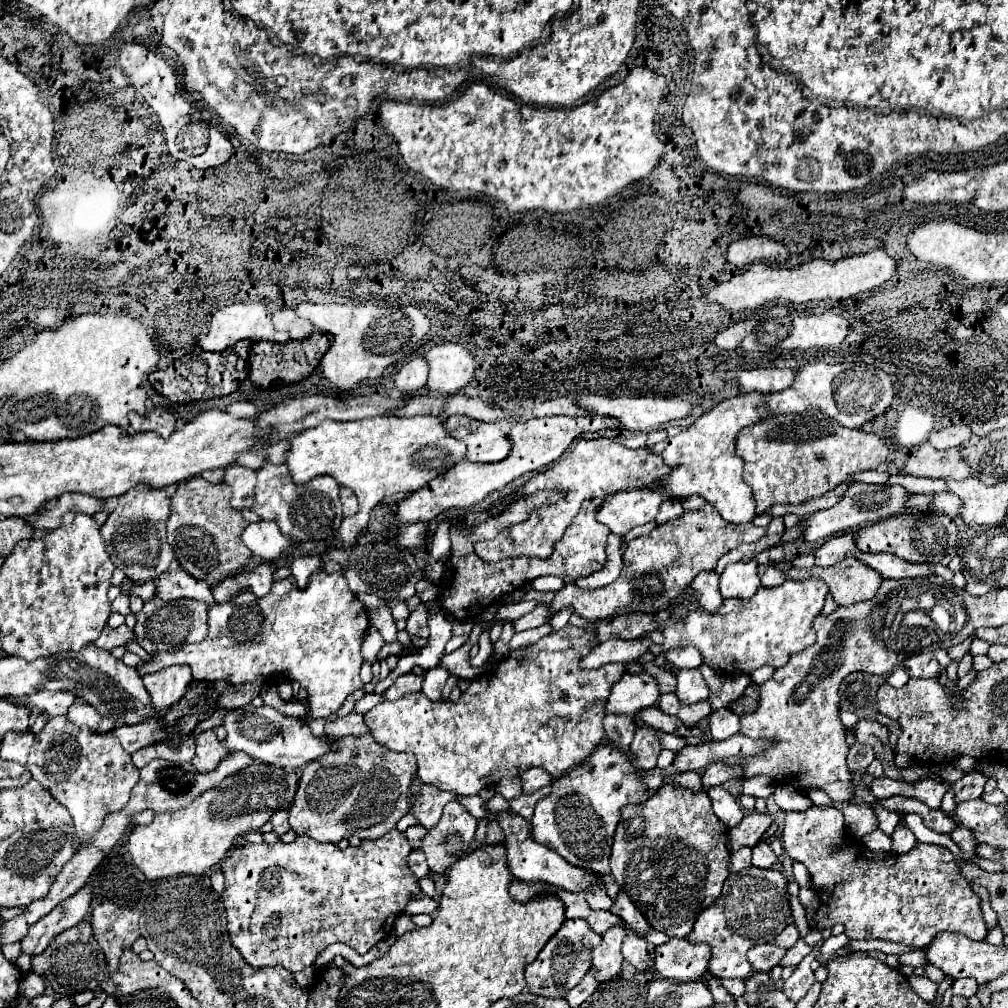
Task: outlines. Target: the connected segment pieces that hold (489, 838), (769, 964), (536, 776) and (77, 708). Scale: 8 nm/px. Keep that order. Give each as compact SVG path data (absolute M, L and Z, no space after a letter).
M496 820L488 822L488 830L486 830L486 842L490 844L498 844L502 840L502 828L498 826Z
M758 944L748 950L748 962L754 972L770 972L780 964L784 954L786 950L778 948L776 944Z
M532 768L532 770L524 772L524 776L522 776L522 786L524 786L526 794L536 792L538 788L548 786L550 782L552 782L552 776L548 776L548 772L544 772L542 768Z
M76 700L76 704L66 712L66 718L76 726L90 726L98 732L116 728L114 720L108 720L108 716L100 716L100 712L96 712L96 708L92 708L90 704L84 704L84 700Z

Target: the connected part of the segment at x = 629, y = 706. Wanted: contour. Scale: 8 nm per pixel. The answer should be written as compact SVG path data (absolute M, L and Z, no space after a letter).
M638 672L638 674L624 674L620 682L612 686L612 694L606 704L606 712L614 714L636 714L640 708L656 706L660 700L660 690L656 678Z

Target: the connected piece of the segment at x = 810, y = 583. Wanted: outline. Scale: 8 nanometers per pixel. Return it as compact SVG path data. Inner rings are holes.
M808 578L808 580L786 580L776 588L760 588L750 600L732 600L726 598L720 610L706 612L692 606L692 602L684 600L688 592L680 598L672 600L668 610L660 610L656 616L662 622L664 632L664 650L672 650L678 646L694 644L704 656L704 664L714 670L724 670L726 674L752 674L756 668L768 664L772 668L782 668L788 664L792 654L798 654L816 642L816 632L812 628L814 616L822 610L824 598L828 594L828 586L824 580ZM682 604L688 612L684 620L670 620L670 612L674 606Z

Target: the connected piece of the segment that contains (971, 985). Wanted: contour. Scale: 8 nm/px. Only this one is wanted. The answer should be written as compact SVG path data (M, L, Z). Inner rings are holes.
M958 978L958 980L954 980L952 990L954 990L956 996L970 998L970 996L974 996L978 992L978 982L972 980L972 978Z

